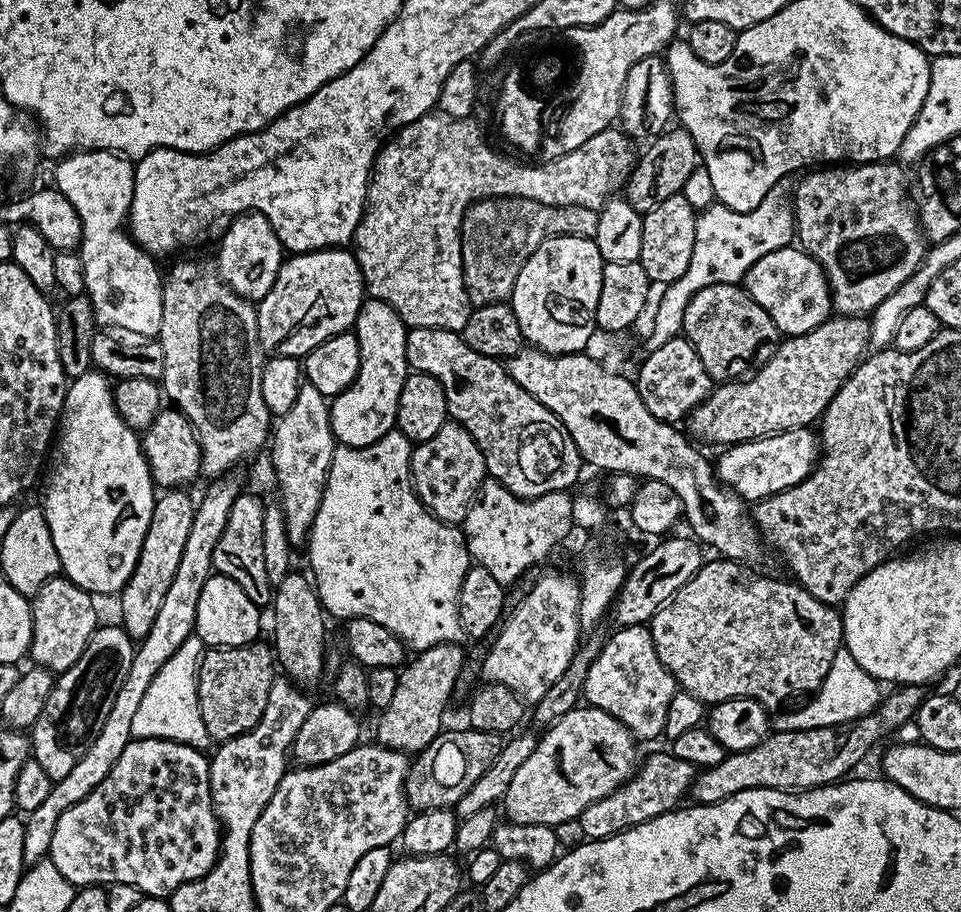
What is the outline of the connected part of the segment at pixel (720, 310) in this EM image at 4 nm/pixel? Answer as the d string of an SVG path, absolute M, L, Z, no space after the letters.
M739 283L706 286L686 306L682 335L689 340L713 382L742 380L757 372L780 345L778 326Z

